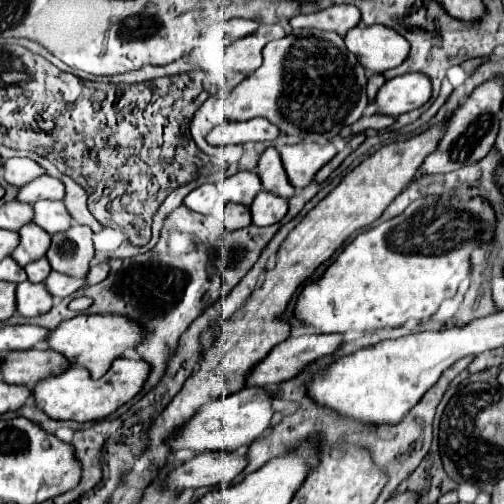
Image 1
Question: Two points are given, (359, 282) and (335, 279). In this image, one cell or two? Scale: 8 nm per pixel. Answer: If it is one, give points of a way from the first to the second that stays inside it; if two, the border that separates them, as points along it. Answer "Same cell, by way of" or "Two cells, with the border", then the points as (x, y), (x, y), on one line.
Same cell, by way of (346, 282)

